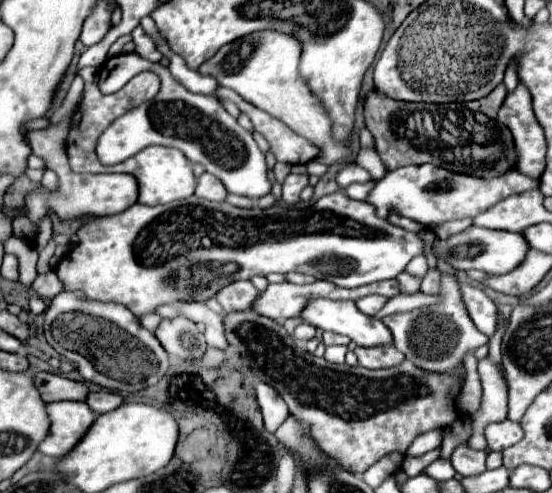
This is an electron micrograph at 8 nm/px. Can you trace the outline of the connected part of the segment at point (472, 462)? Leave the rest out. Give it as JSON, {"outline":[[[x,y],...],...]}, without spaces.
{"outline":[[[462,444],[452,454],[452,466],[462,476],[478,476],[486,470],[486,452],[470,450],[466,444]]]}

